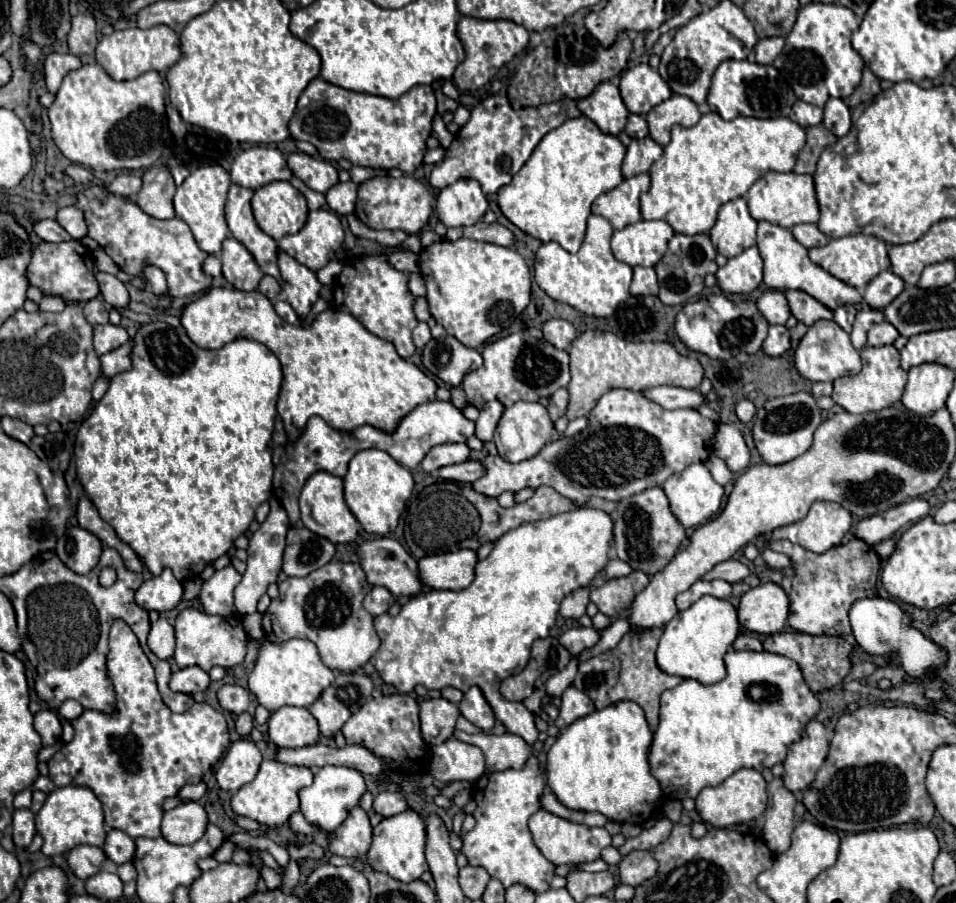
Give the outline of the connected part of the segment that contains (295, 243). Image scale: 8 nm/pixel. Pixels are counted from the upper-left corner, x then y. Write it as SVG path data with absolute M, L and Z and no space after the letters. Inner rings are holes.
M318 209L318 211L310 211L306 225L296 233L296 235L286 235L280 239L278 249L288 253L290 257L294 257L296 261L300 261L302 265L306 265L312 271L322 269L328 261L336 259L336 253L342 249L344 243L344 229L336 217L336 213L326 211L326 209Z

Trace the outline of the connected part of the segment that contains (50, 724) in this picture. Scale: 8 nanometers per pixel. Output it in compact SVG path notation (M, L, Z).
M44 709L44 711L38 711L34 715L34 729L40 733L42 737L42 745L48 747L48 745L56 745L62 737L62 725L60 725L60 719L54 711L50 709Z

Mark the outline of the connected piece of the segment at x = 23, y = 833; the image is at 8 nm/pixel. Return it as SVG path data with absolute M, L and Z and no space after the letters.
M16 809L12 815L12 839L16 847L28 847L36 835L34 813L30 809Z

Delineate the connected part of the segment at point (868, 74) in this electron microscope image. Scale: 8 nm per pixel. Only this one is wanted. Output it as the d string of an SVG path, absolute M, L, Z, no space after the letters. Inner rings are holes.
M866 67L860 85L856 87L856 91L854 91L854 93L850 95L850 99L848 99L848 107L854 109L856 105L860 105L860 103L864 103L864 101L874 99L878 93L880 93L880 81L878 81L878 77Z

